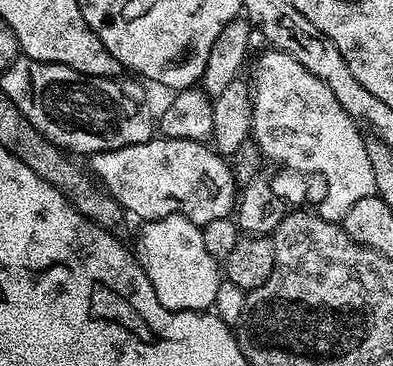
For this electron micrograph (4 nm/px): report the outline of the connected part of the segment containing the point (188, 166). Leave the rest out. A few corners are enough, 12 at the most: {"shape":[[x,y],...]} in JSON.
{"shape":[[198,140],[91,153],[90,172],[141,221],[233,215],[231,163]]}

